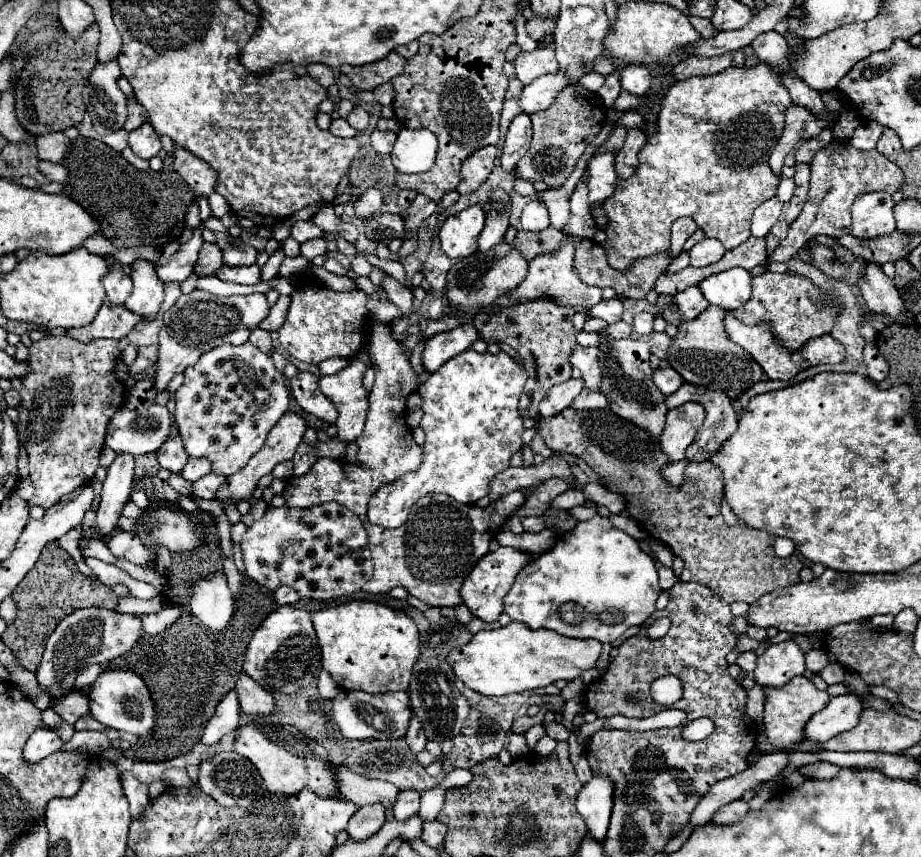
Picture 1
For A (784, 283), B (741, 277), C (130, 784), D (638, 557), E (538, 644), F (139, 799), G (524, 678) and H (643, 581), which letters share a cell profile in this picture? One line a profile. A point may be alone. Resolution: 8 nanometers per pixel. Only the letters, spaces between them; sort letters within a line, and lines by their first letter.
A
B
C F
D H
E G

